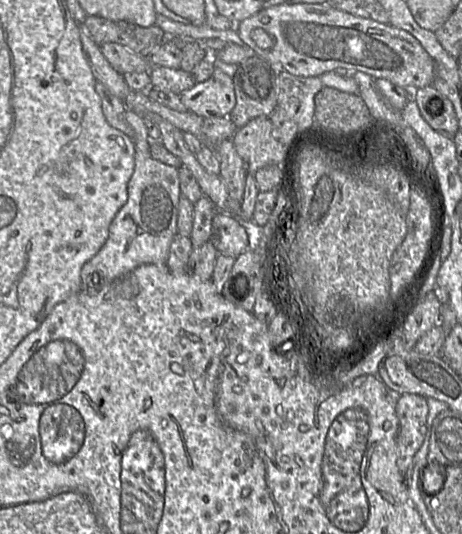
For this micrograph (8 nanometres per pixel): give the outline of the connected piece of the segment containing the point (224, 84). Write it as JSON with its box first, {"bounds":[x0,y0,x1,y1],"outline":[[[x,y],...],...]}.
{"bounds":[180,67,236,118],"outline":[[[215,67],[212,76],[180,94],[188,111],[202,118],[228,117],[236,104],[233,79]]]}

